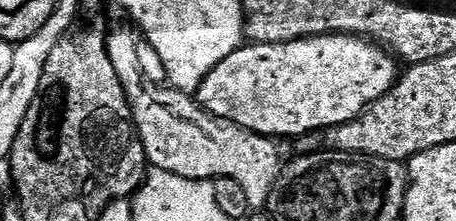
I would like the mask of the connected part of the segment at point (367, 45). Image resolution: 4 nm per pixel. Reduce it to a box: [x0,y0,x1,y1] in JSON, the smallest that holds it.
[219,35,398,141]

